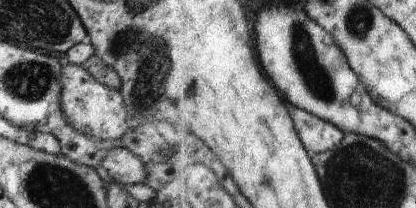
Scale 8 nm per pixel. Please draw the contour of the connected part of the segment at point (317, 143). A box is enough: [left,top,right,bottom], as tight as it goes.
[294,107,348,154]

